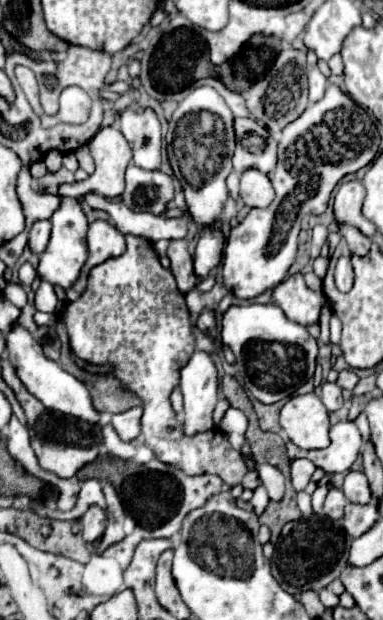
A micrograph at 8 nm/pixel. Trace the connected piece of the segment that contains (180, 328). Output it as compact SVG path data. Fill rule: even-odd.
M125 236L127 250L119 258L109 258L103 264L97 264L87 278L85 292L75 300L67 304L63 322L67 326L71 350L77 358L89 362L89 364L107 364L113 368L113 376L119 380L119 384L133 392L143 406L143 418L141 418L141 434L145 444L157 454L157 458L165 464L173 464L175 468L187 472L187 474L217 474L221 476L229 486L241 484L243 476L247 474L247 466L241 458L241 452L233 450L231 444L221 436L217 430L199 432L195 436L185 436L185 430L181 428L181 422L175 416L175 410L171 408L171 392L179 384L179 372L189 362L193 350L195 350L195 334L191 326L191 314L185 304L185 294L177 292L177 282L173 280L171 270L165 270L159 262L159 256L153 248L153 244L143 236Z

